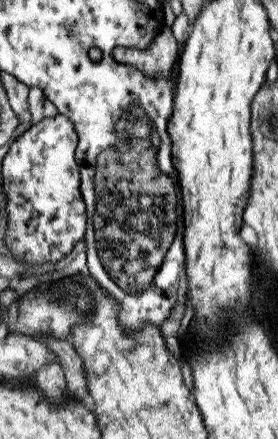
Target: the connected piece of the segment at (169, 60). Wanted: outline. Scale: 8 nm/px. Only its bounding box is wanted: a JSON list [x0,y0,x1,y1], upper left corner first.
[112,24,181,77]

